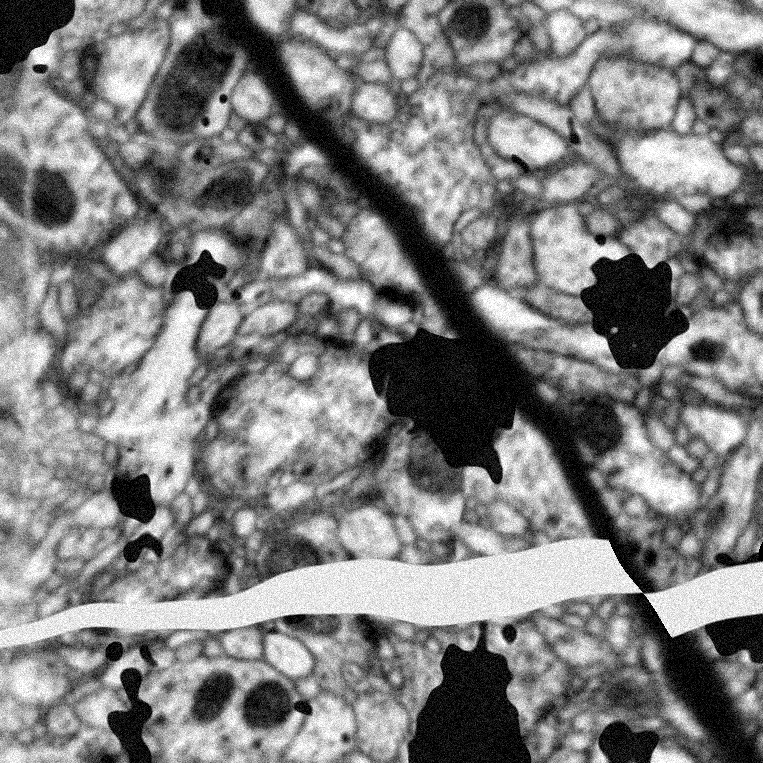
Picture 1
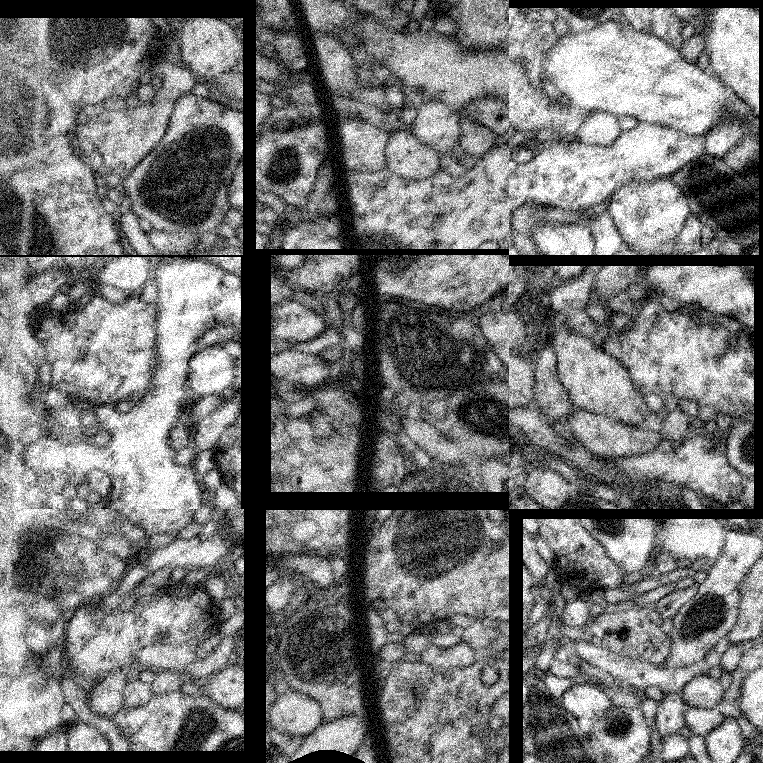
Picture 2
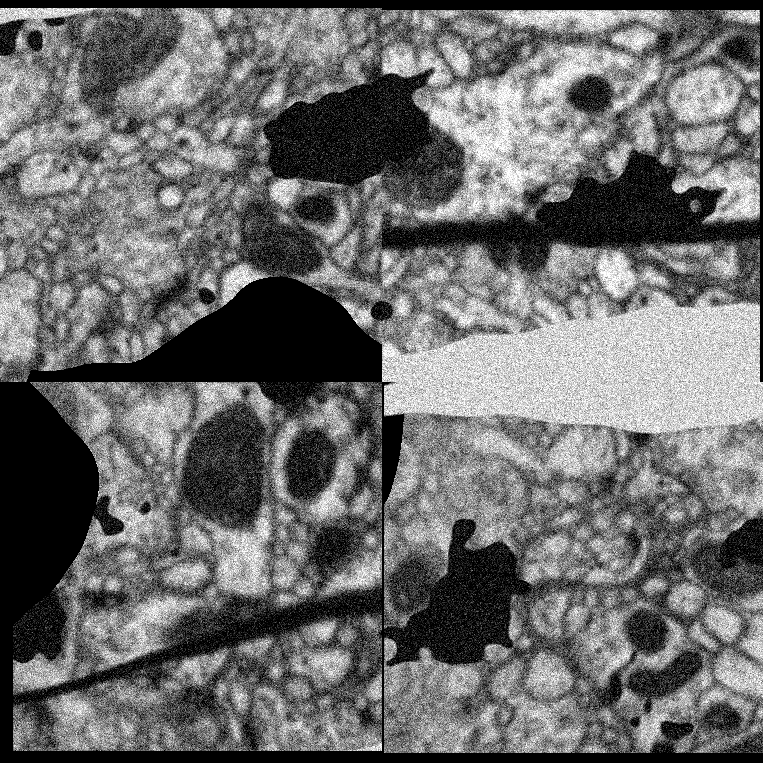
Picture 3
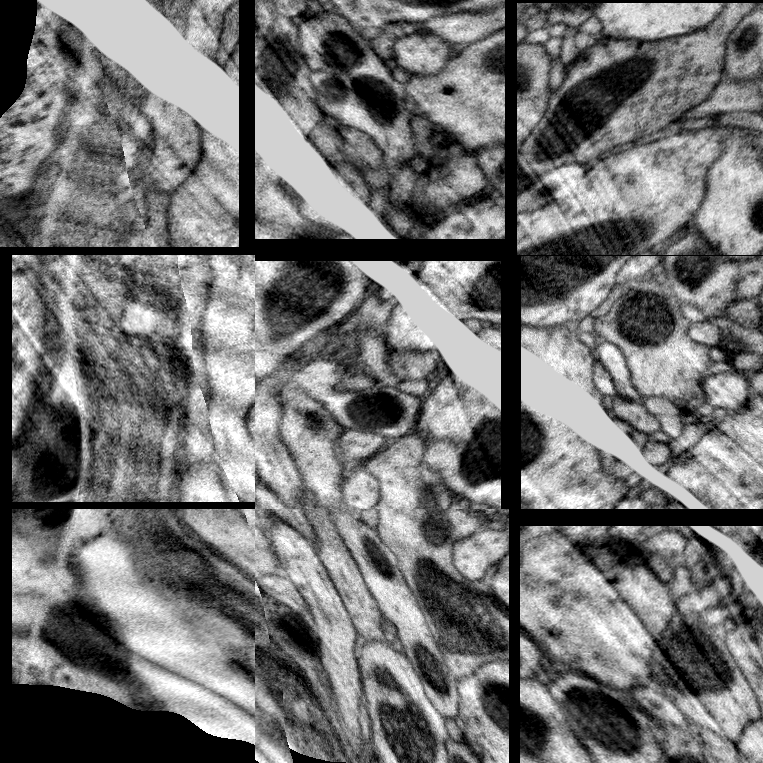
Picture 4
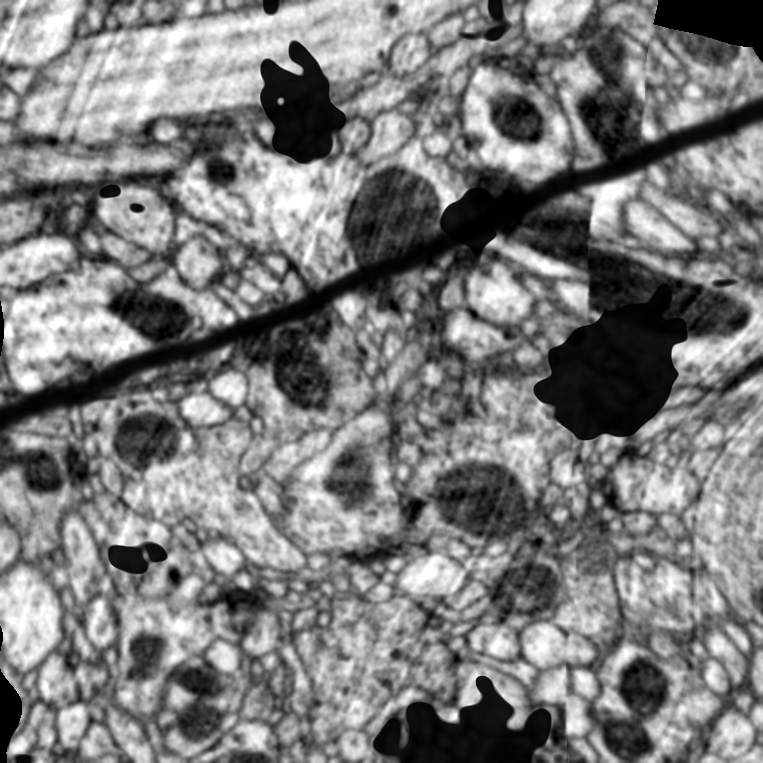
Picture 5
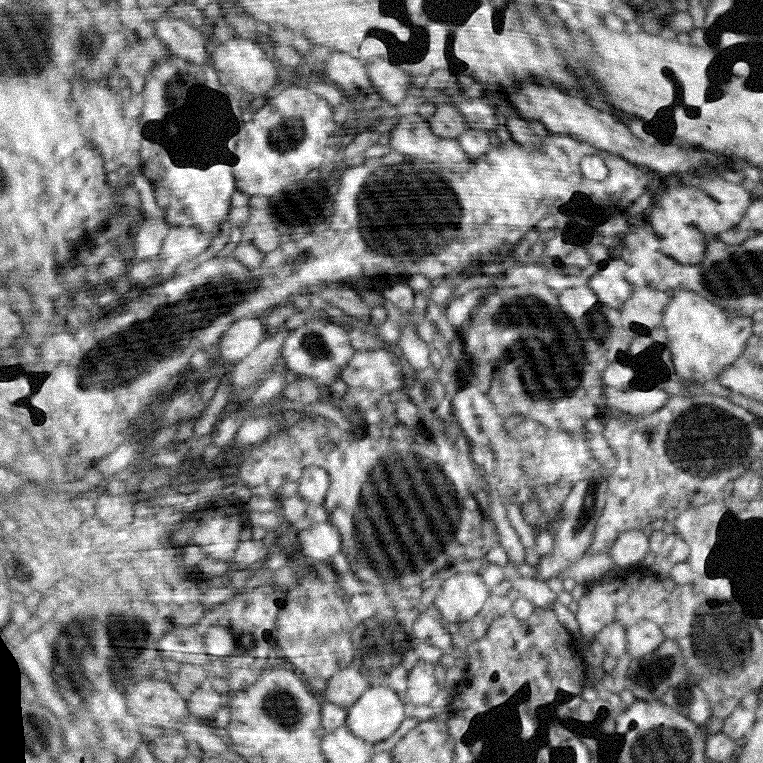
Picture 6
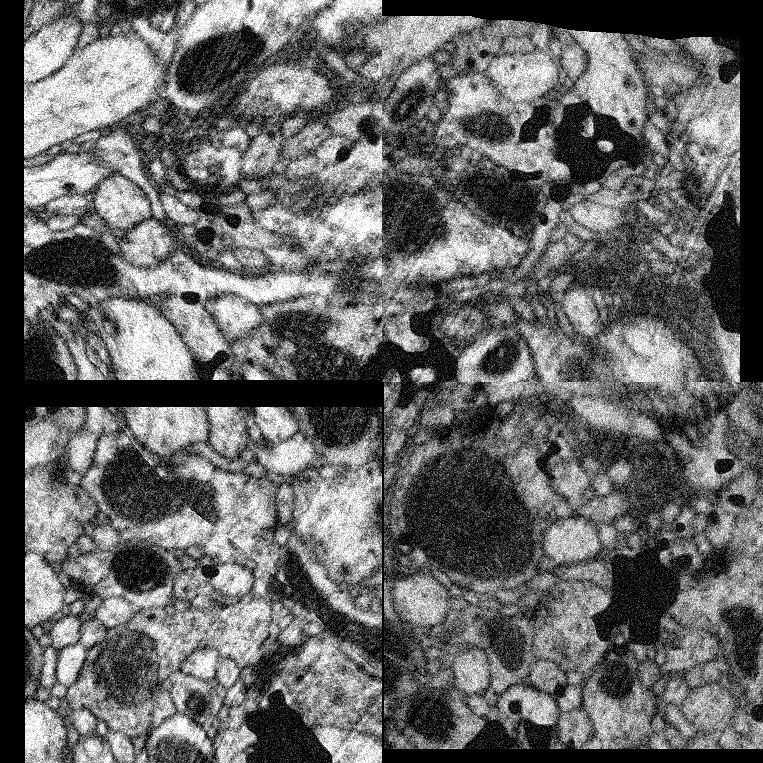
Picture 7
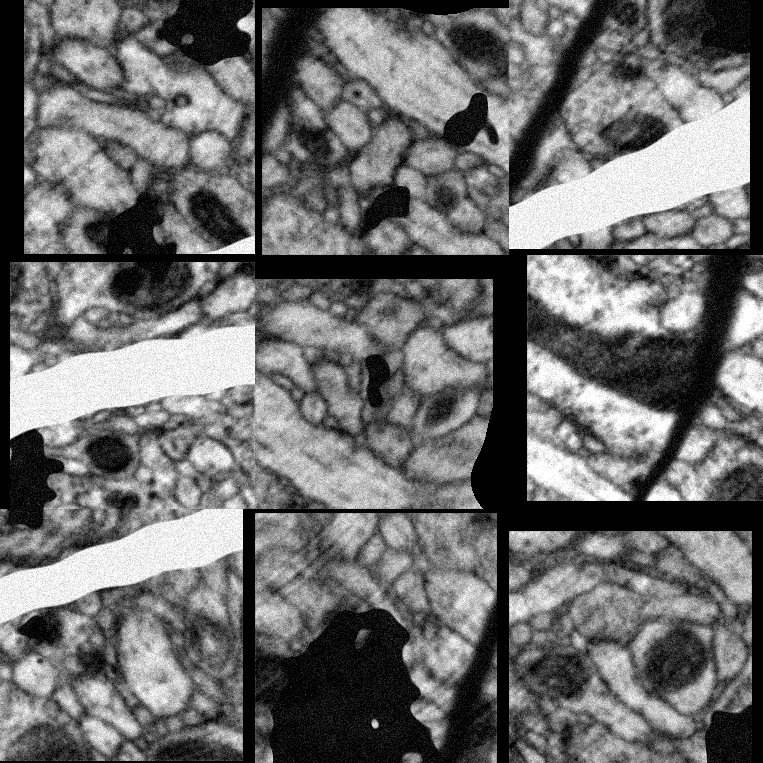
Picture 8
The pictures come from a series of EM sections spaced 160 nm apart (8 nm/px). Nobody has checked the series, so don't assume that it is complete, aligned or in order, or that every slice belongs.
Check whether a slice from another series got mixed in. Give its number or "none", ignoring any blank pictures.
4

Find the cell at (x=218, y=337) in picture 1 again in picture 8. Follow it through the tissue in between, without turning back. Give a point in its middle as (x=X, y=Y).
(x=682, y=313)

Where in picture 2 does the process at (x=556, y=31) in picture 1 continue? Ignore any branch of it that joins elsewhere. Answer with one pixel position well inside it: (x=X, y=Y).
(x=601, y=129)

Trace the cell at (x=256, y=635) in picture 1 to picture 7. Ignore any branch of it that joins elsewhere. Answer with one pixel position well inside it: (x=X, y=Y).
(x=545, y=676)

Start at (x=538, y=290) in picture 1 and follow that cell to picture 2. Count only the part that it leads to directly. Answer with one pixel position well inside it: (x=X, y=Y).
(x=605, y=438)

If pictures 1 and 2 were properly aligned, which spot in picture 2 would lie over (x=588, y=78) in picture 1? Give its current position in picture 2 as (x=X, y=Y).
(x=610, y=172)

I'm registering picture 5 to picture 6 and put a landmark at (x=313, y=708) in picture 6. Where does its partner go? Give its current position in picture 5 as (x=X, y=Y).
(x=618, y=675)

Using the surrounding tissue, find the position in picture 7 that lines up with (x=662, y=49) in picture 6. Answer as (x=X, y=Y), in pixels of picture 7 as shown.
(x=141, y=31)

